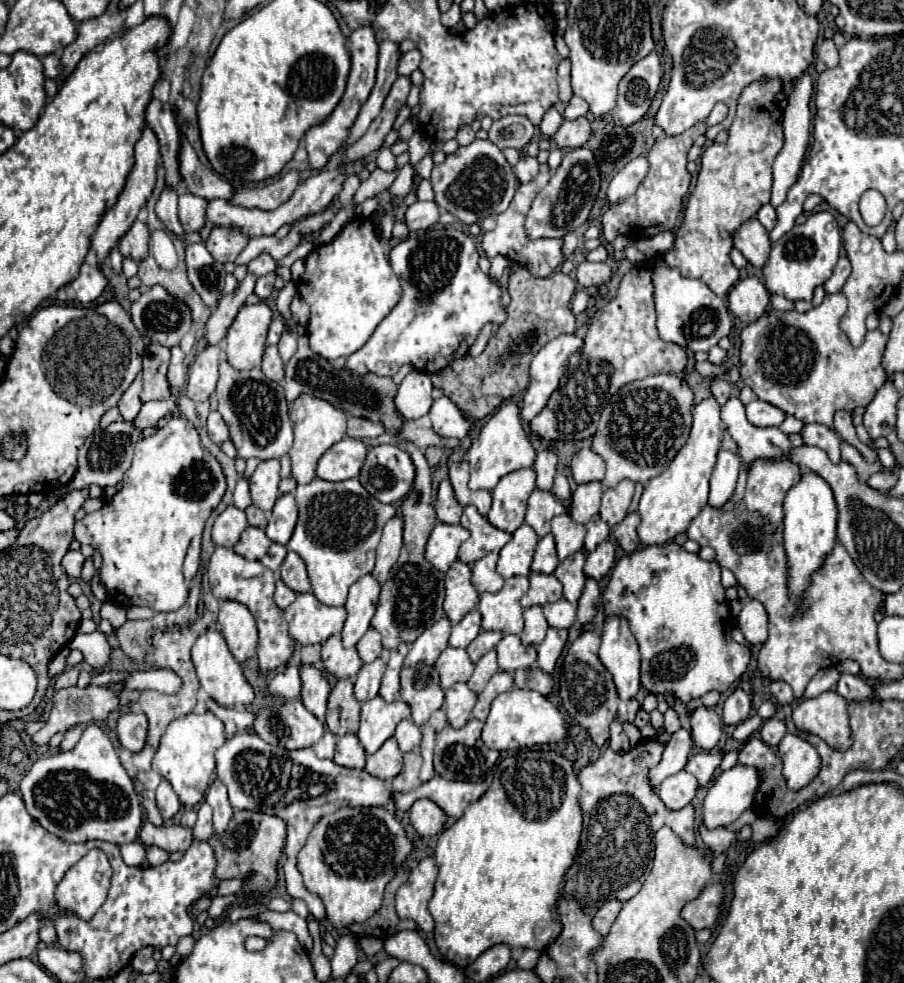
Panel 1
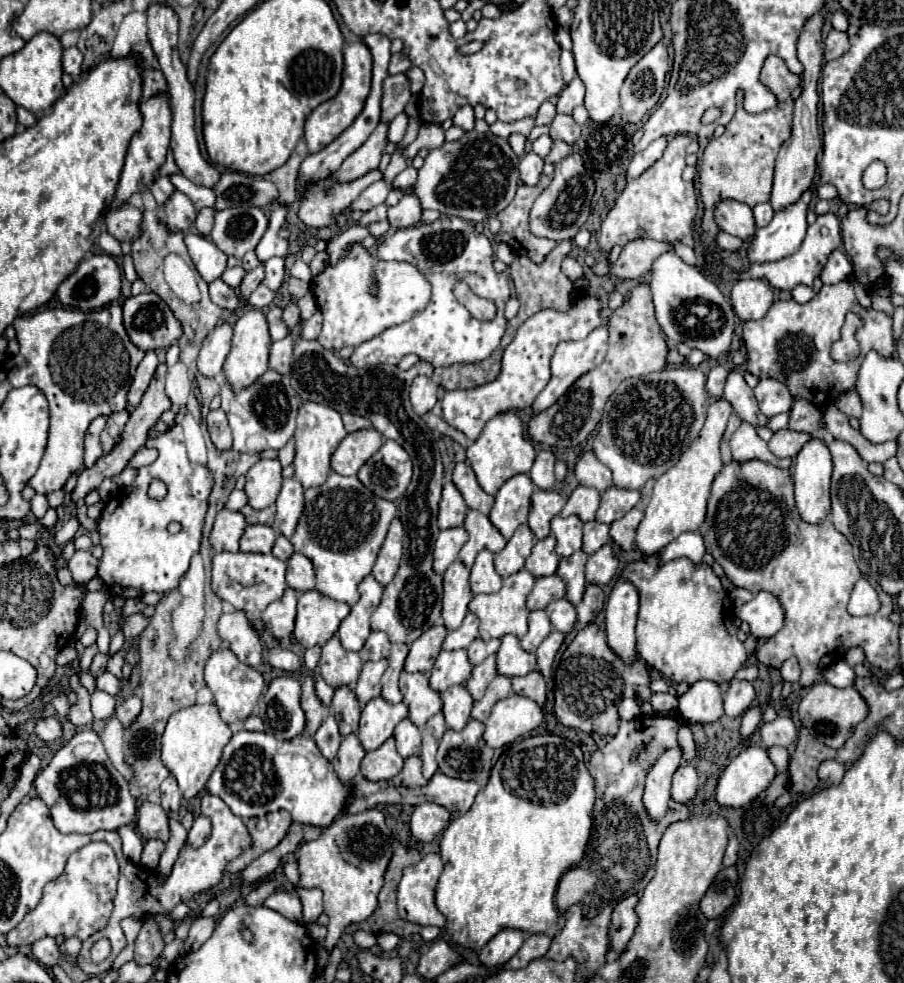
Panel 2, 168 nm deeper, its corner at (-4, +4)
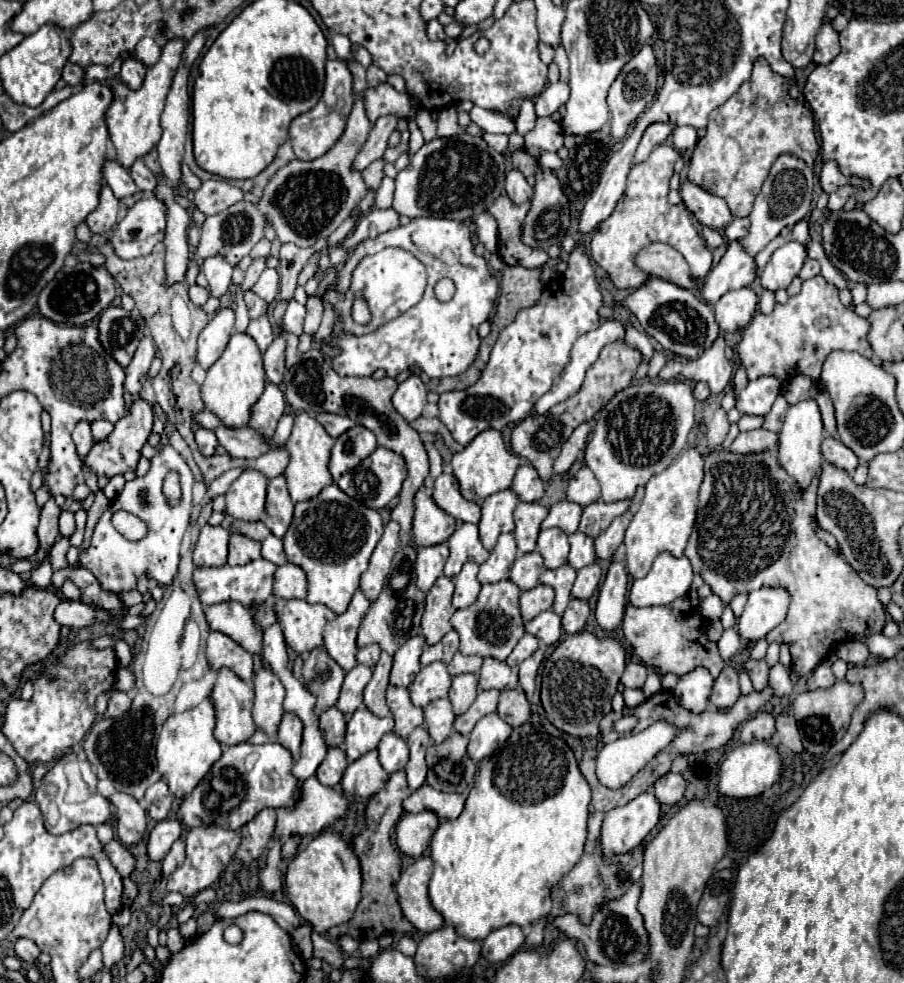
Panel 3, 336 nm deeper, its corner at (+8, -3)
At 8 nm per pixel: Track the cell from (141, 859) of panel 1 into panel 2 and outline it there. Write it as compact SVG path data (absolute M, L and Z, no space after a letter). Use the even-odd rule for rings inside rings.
M123 825L123 827L119 827L117 831L119 831L121 839L123 839L123 853L125 853L125 857L137 865L139 859L141 859L139 855L141 855L141 851L143 851L143 841L141 841L141 837L135 833L135 829L133 829L131 825Z

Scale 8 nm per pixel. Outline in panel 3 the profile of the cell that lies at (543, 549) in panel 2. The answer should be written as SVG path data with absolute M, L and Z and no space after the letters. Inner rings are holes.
M537 550L527 552L527 554L519 554L517 560L511 566L511 580L521 588L521 590L531 590L539 584L539 576L545 570L543 566L543 558Z

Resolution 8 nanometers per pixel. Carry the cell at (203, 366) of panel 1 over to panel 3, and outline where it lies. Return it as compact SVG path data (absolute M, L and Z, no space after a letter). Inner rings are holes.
M221 308L209 324L203 328L197 340L197 362L203 370L209 370L215 360L223 354L235 326L235 312L231 308Z

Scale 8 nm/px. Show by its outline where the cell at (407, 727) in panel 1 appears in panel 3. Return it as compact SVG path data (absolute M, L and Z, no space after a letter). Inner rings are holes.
M395 732L385 734L381 738L377 750L379 750L379 762L389 774L403 770L409 760L409 748L407 748L405 740L401 736L397 736Z

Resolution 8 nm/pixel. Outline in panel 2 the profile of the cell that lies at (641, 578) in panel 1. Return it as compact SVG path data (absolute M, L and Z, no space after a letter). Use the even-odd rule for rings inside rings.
M649 555L641 561L629 563L623 577L629 579L639 591L641 607L637 617L637 653L651 669L659 671L671 683L687 681L693 685L699 679L711 679L717 683L731 681L737 669L745 665L747 651L737 639L737 627L733 625L733 601L709 565L701 563L695 567L687 559L673 559L659 567L659 555Z

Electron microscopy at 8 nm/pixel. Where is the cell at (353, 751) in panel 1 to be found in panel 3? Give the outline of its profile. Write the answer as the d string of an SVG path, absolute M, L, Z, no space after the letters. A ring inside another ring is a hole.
M329 748L325 760L317 768L317 778L325 786L335 786L341 782L345 768L347 768L345 752L341 748Z

